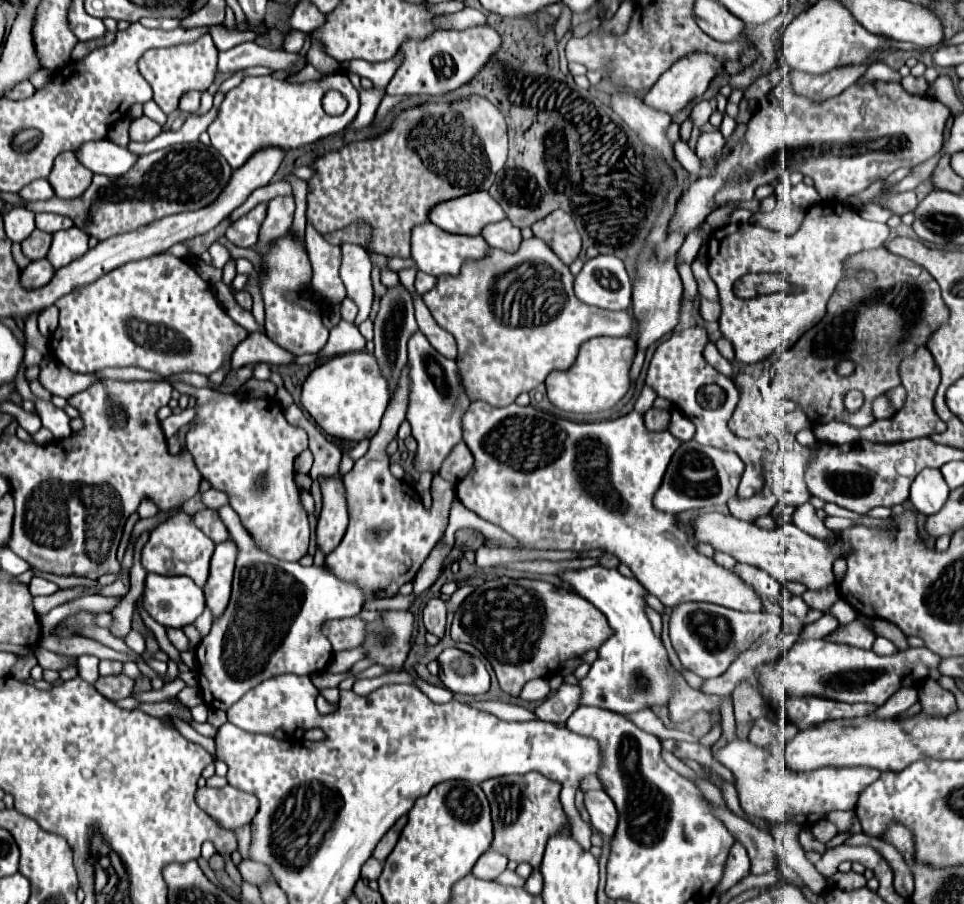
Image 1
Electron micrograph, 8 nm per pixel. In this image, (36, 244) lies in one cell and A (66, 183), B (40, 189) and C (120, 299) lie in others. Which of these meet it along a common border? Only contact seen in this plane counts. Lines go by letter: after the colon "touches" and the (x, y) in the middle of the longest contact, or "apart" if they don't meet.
A: apart
B: apart
C: apart

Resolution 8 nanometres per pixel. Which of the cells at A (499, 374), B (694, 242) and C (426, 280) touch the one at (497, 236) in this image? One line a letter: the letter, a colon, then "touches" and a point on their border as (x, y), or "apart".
A: touches (506, 250)
B: apart
C: apart

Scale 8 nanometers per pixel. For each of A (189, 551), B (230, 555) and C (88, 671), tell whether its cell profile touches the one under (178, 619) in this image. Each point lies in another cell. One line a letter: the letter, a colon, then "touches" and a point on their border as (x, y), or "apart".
A: touches (177, 575)
B: touches (204, 597)
C: apart

